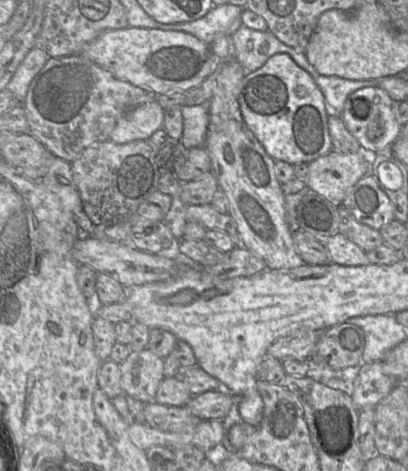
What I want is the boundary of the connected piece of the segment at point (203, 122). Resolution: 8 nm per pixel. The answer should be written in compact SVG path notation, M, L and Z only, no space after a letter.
M183 105L180 109L183 117L183 132L174 147L173 157L183 154L186 149L204 147L209 123L206 105Z

